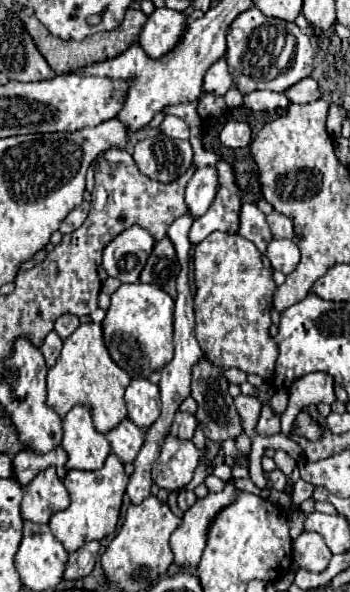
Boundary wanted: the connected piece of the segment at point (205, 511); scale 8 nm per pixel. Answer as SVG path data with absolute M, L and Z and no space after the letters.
M229 481L221 493L209 493L203 499L197 499L197 503L185 513L183 523L177 527L177 531L171 535L171 551L173 551L173 563L191 569L197 567L205 541L207 541L207 529L211 519L227 507L231 501L235 501L237 487Z

